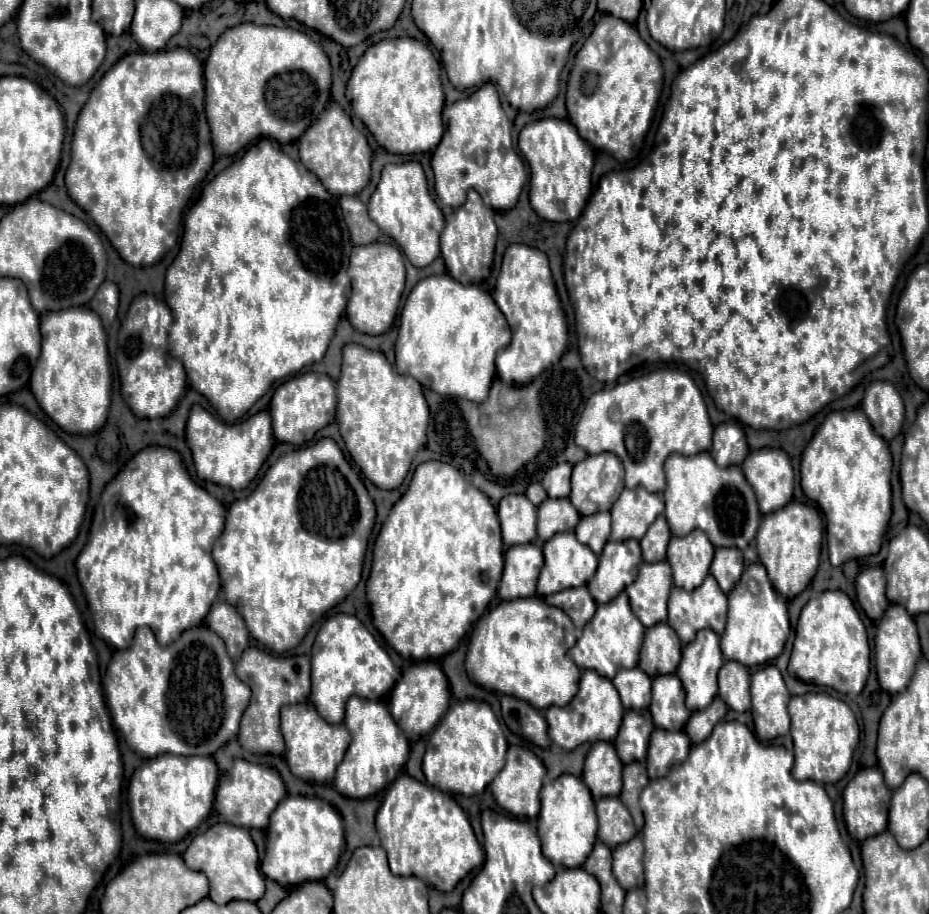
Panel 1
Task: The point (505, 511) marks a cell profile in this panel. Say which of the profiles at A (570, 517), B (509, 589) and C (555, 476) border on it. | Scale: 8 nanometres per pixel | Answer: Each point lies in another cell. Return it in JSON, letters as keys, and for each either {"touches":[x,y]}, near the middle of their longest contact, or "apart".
{"A":{"touches":[535,525]},"B":{"touches":[521,543]},"C":"apart"}

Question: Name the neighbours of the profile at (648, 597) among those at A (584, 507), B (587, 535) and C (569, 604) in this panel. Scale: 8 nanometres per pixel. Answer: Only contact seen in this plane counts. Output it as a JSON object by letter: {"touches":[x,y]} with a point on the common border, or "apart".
{"A":"apart","B":"apart","C":"apart"}

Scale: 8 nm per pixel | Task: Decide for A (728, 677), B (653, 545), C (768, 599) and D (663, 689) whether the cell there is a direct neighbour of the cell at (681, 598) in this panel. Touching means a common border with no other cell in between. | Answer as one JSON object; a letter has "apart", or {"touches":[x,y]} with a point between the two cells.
{"A":"apart","B":"apart","C":{"touches":[726,613]},"D":"apart"}

